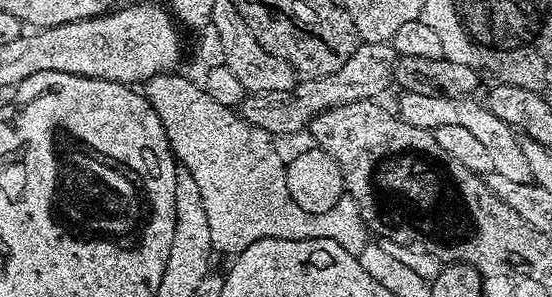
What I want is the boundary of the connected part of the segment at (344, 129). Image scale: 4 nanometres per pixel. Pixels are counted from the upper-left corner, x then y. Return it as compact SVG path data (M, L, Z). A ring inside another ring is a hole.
M360 100L335 106L309 123L307 132L313 135L312 143L335 158L345 179L346 193L357 192L357 188L361 188L361 196L365 196L365 184L353 184L353 180L357 180L357 172L361 172L361 180L365 180L365 176L369 176L369 164L373 164L381 152L393 152L393 148L398 146L421 146L421 152L429 152L429 156L440 158L443 155L430 129L407 126L400 116L390 109L389 112L373 100Z

